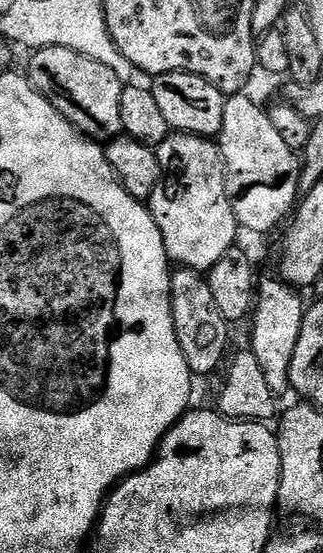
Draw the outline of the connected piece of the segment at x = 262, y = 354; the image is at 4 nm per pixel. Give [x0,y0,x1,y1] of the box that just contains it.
[249,280,305,395]

